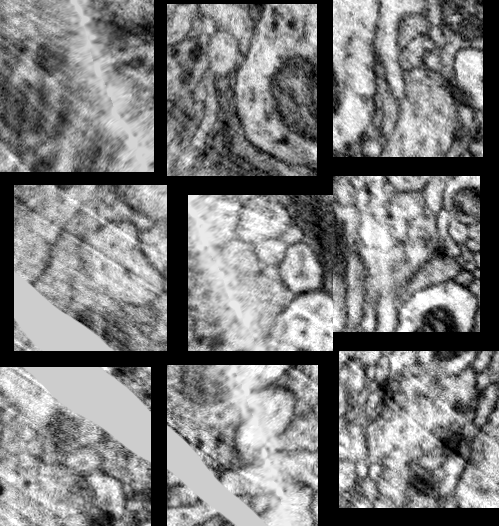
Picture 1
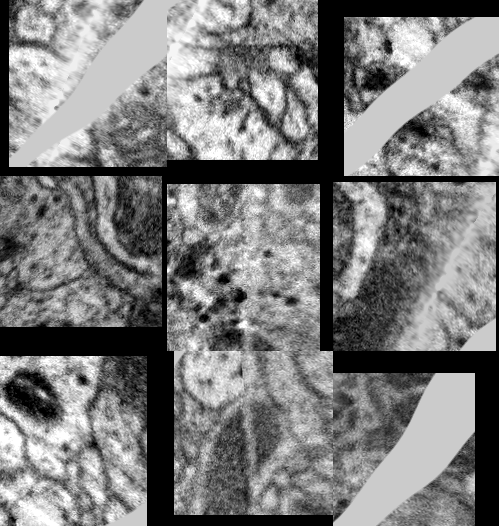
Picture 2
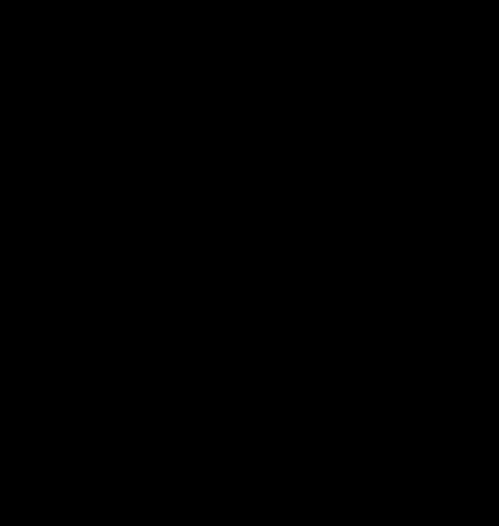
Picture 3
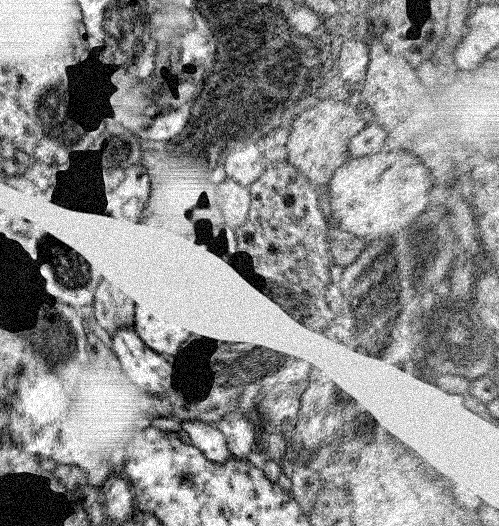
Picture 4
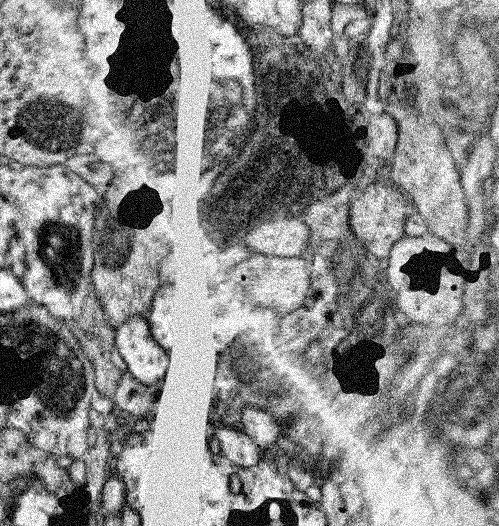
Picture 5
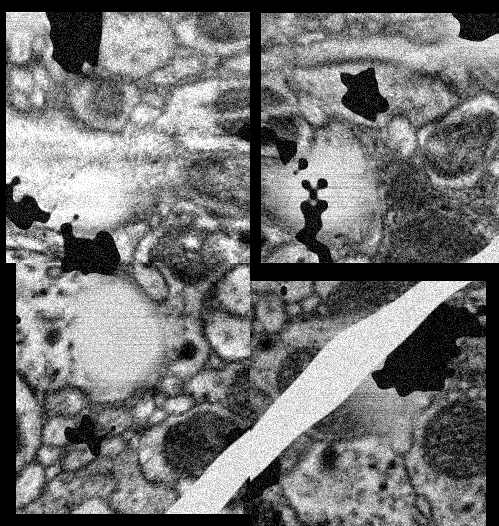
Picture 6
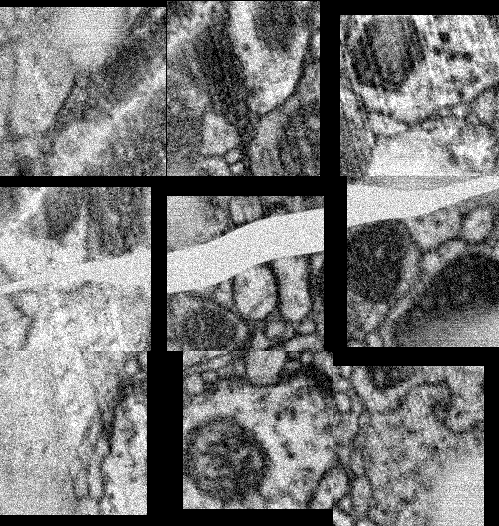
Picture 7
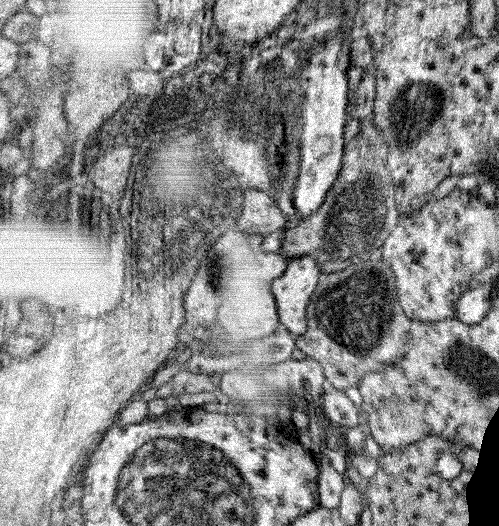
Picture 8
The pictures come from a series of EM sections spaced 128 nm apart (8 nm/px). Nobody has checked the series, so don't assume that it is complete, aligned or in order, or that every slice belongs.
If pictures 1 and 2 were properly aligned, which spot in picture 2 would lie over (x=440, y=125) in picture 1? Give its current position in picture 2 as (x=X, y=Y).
(x=35, y=235)

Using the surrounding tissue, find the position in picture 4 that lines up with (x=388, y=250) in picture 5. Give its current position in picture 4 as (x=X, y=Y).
(x=331, y=182)

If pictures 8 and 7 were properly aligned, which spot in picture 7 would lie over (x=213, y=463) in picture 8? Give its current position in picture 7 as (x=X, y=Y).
(x=247, y=427)

